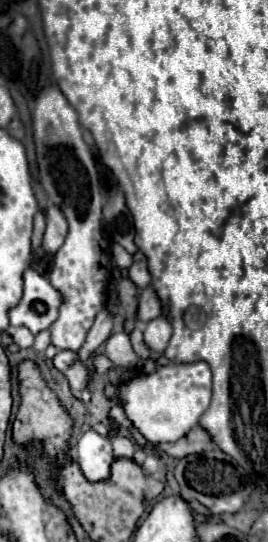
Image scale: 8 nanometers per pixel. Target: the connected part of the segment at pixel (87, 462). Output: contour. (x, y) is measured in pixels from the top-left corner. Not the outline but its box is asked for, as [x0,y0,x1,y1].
[76,430,114,482]

